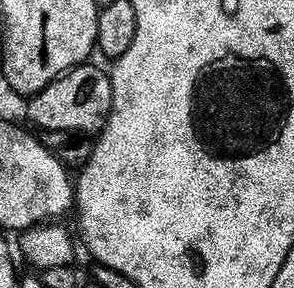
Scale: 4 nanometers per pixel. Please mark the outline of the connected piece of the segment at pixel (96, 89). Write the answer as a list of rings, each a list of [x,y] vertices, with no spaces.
[[[84,64],[75,67],[67,74],[63,74],[53,84],[49,84],[30,99],[31,102],[27,106],[27,114],[31,117],[30,125],[32,127],[39,126],[40,131],[52,130],[53,132],[69,132],[72,134],[85,134],[95,136],[107,127],[107,121],[111,115],[113,108],[113,84],[111,83],[110,73],[99,66],[91,66],[92,64]]]

